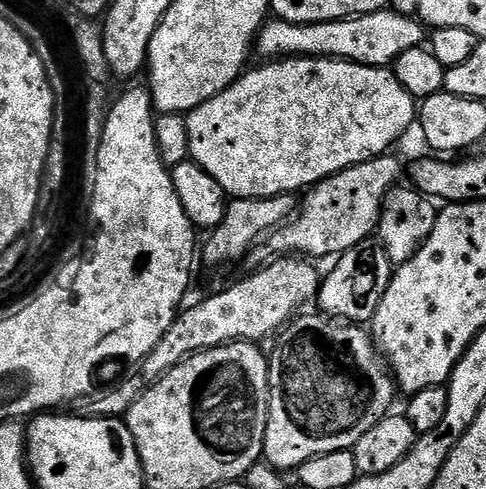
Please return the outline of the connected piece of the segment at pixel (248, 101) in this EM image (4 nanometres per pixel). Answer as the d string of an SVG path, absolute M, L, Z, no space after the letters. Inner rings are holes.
M281 57L279 60L268 60L263 63L265 66L260 66L257 70L252 70L253 68L245 69L244 73L232 83L231 86L227 86L222 92L218 92L218 96L214 96L210 100L206 100L198 108L188 111L186 117L188 120L188 131L190 132L190 158L191 161L197 162L202 168L206 168L206 172L210 172L210 176L214 176L214 180L218 180L218 184L222 184L222 188L226 191L229 196L233 199L237 198L273 198L279 194L296 194L297 192L303 191L305 188L311 188L316 185L316 183L321 182L323 178L329 178L334 176L338 172L342 172L346 168L351 166L357 166L362 164L366 160L371 158L378 158L389 153L388 150L408 129L413 129L414 123L418 118L418 102L417 99L410 96L410 92L406 92L406 88L402 88L402 84L398 84L395 73L391 69L382 66L363 66L357 62L344 62L341 58L286 58Z

